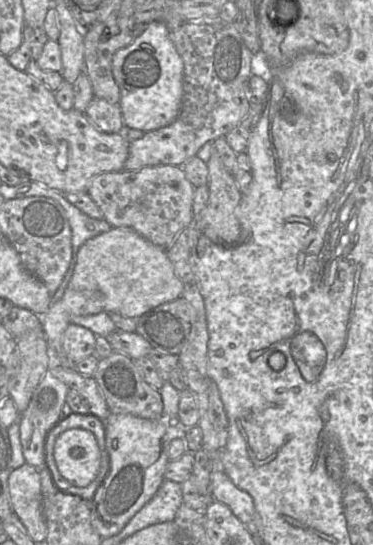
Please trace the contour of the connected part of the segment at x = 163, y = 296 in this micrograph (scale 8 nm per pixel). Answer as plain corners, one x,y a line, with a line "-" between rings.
112,227
109,231
101,233
101,234
87,240
76,252
75,263
72,268
72,273
67,282
67,285
65,287
62,297
58,301
52,302
51,306
44,314
39,315
40,319
41,319
42,331
46,336
48,346
50,348
51,367
59,366
59,365
74,365
74,364
70,364
67,360
65,360
63,358
62,348
61,348
63,333
64,333
67,325
69,323
71,323
71,320
73,317
86,316
86,315
97,314
100,312
106,312
108,314
117,313
119,315
122,315
122,316
128,317
128,318
139,318
142,315
144,315
145,313
151,311
152,309
154,309
155,307
157,307
161,304
178,299
179,297
181,297
182,291
183,291
183,284
182,284
181,280
176,276
173,264
166,254
166,250
151,243
150,241
145,239
143,236
141,236
139,233
137,233
135,230
133,230
132,228
130,228
130,227

